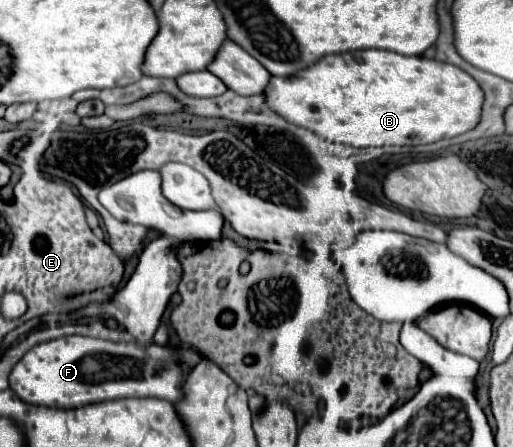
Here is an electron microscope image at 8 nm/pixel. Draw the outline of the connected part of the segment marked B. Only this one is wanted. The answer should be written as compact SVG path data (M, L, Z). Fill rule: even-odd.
M356 50L324 56L312 68L290 78L272 78L264 94L270 106L274 106L274 110L278 110L288 122L310 128L328 142L340 142L356 148L418 146L460 136L480 122L484 104L480 84L462 68L424 56L402 56L386 50Z

